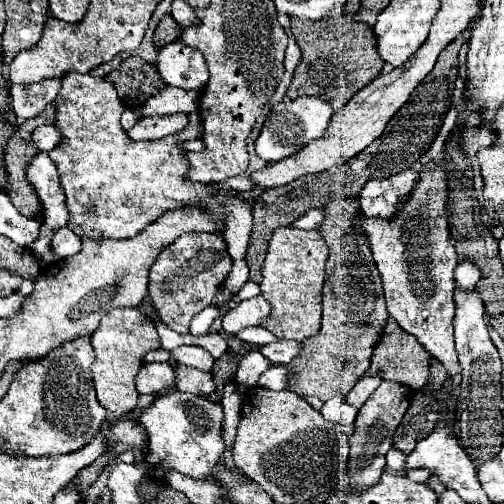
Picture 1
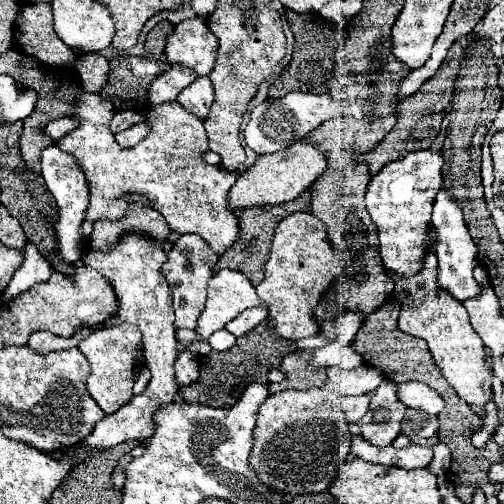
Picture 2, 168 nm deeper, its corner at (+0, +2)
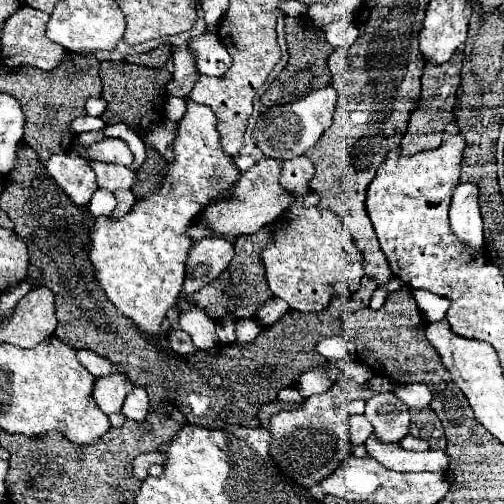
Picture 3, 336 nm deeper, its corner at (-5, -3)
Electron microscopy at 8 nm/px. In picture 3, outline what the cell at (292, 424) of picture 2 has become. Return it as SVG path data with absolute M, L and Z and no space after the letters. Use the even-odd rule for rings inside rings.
M340 377L326 393L312 395L302 407L290 411L278 411L270 417L270 457L280 467L280 471L294 483L310 489L318 485L328 475L332 475L350 457L350 437L348 437L348 413L346 405L354 399L370 399L376 391L368 383L354 383Z

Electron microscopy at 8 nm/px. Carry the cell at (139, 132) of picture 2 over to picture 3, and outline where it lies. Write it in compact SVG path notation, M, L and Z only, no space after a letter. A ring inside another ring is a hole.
M104 139L96 145L90 145L88 149L78 151L84 159L98 159L104 163L116 163L116 165L130 165L134 161L134 155L126 141L120 139Z

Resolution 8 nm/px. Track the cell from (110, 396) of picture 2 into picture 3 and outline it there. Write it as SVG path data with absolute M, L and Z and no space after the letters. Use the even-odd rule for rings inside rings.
M112 363L112 369L114 369L114 373L98 377L94 381L94 395L92 395L96 405L106 415L120 413L126 395L136 387L124 371L118 371L118 363Z

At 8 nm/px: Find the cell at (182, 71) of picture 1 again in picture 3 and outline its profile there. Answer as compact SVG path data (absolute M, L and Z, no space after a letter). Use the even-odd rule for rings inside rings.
M202 33L188 41L190 51L196 59L196 69L200 75L216 75L220 77L232 59L228 57L228 51L224 49L222 41L214 33Z

